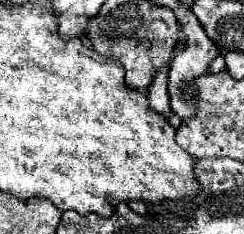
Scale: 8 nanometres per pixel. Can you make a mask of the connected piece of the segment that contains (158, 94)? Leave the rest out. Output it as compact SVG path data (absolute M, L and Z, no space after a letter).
M165 66L165 68L161 68L161 70L157 72L157 76L155 76L155 80L153 80L151 88L149 88L149 96L147 96L149 106L151 106L155 112L163 114L163 116L169 116L169 114L171 114L169 94L167 94L167 70L169 70L169 68Z

